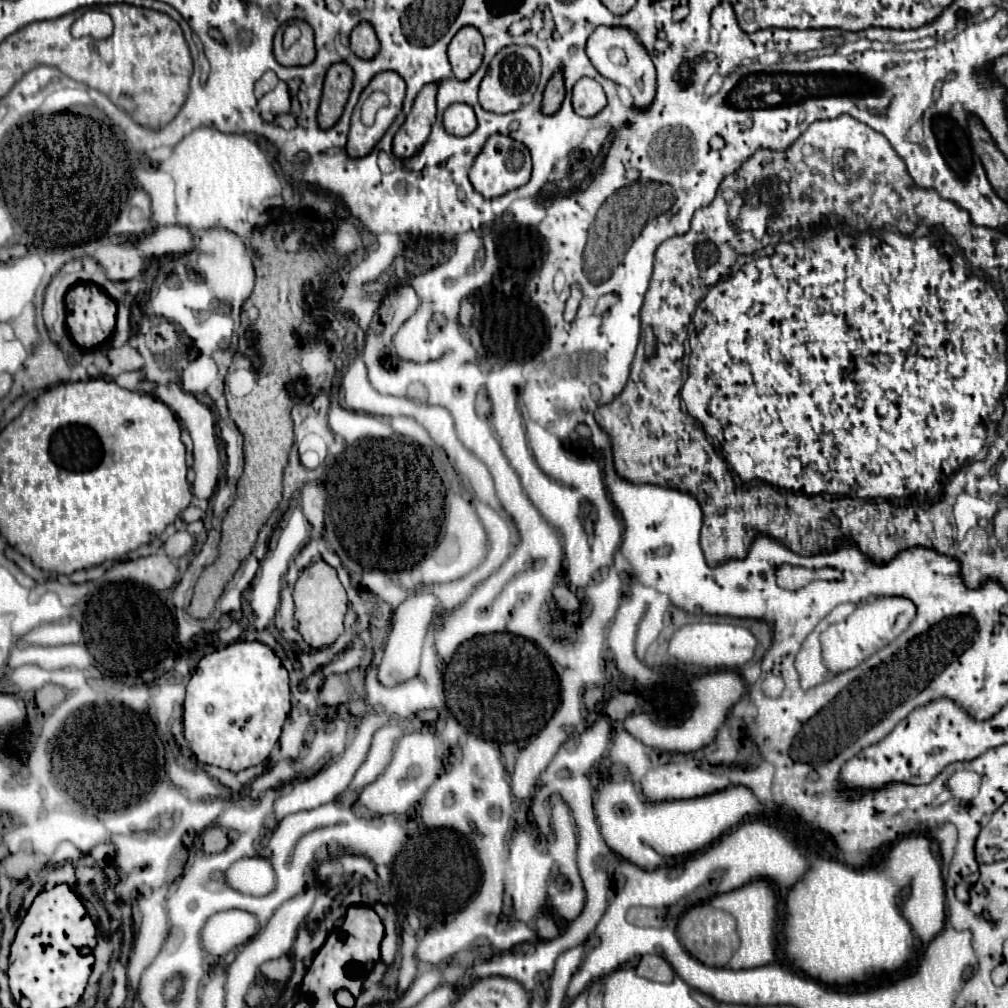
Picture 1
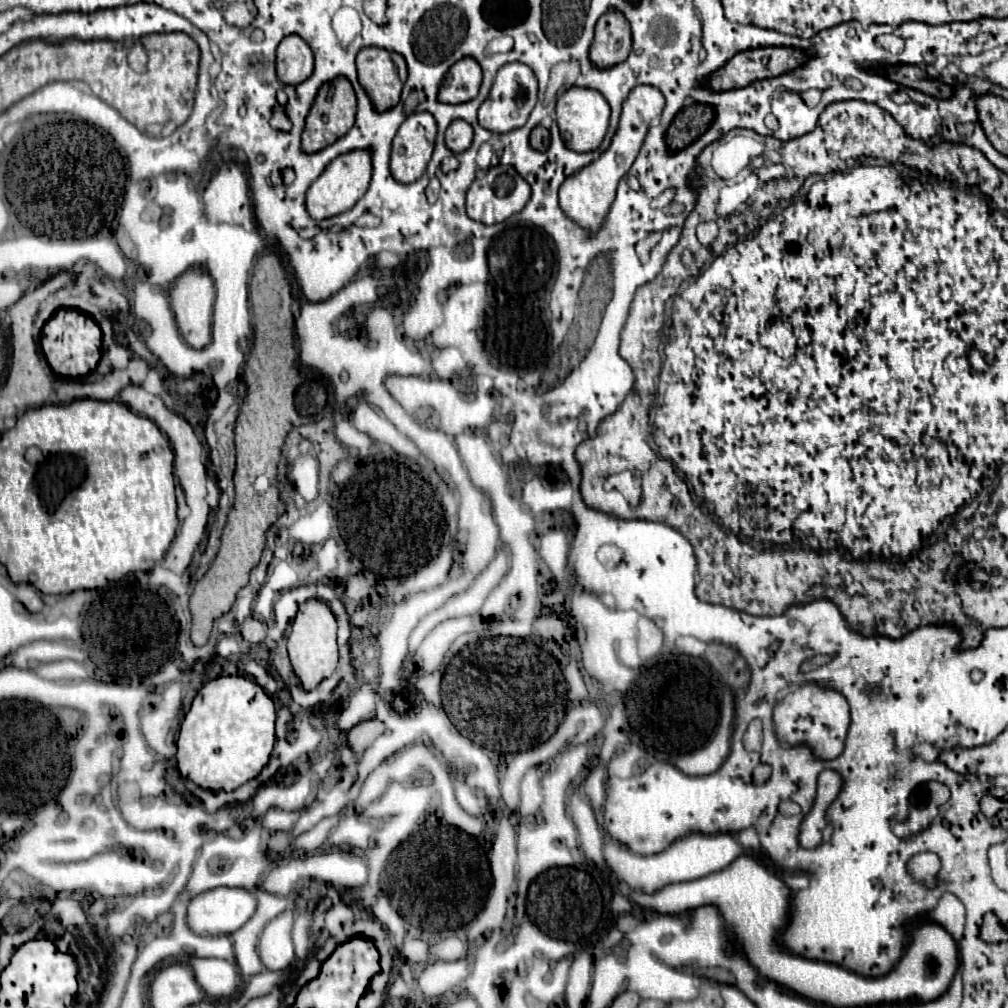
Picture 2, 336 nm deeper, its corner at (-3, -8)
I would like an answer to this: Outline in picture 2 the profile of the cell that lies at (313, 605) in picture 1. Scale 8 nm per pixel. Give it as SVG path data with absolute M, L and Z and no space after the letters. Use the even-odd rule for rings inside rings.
M312 598L300 606L292 632L288 636L288 654L290 654L292 668L306 690L316 688L324 678L328 678L334 672L334 668L338 664L336 628L338 628L336 616L326 602Z

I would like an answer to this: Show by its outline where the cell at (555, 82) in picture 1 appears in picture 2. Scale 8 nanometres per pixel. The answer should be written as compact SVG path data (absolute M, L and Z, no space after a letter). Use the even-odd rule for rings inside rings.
M536 126L536 128L532 130L532 134L530 134L530 144L532 144L536 150L544 152L544 150L548 148L548 144L550 144L550 132L548 132L544 126Z

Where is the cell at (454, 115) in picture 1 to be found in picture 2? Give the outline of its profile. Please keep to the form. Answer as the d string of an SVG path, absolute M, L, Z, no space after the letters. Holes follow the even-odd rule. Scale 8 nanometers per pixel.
M454 120L446 130L446 146L454 154L464 152L472 144L472 134L474 134L474 130L466 120Z

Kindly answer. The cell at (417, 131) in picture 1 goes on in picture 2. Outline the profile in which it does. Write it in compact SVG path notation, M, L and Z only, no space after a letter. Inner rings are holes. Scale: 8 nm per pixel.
M428 112L410 114L400 126L390 156L390 172L398 182L418 180L430 162L436 140L436 120Z

